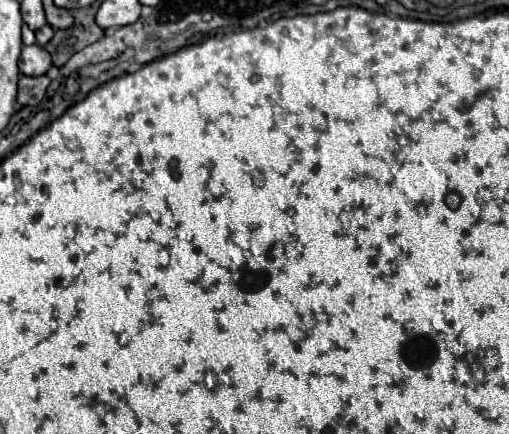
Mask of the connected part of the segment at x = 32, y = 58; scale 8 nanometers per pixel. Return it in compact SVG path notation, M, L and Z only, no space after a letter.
M32 44L32 46L24 46L22 48L20 70L26 76L42 76L42 74L48 72L50 66L52 66L52 58L50 58L50 54L42 46Z

